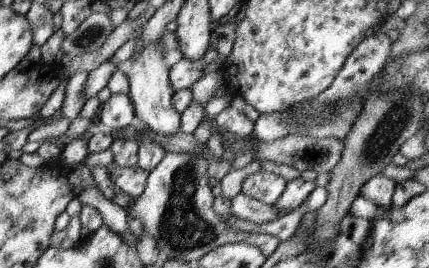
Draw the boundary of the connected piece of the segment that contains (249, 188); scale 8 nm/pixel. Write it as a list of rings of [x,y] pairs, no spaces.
[[[260,170],[242,180],[240,192],[255,198],[258,202],[274,205],[284,187],[285,181],[282,177]]]

